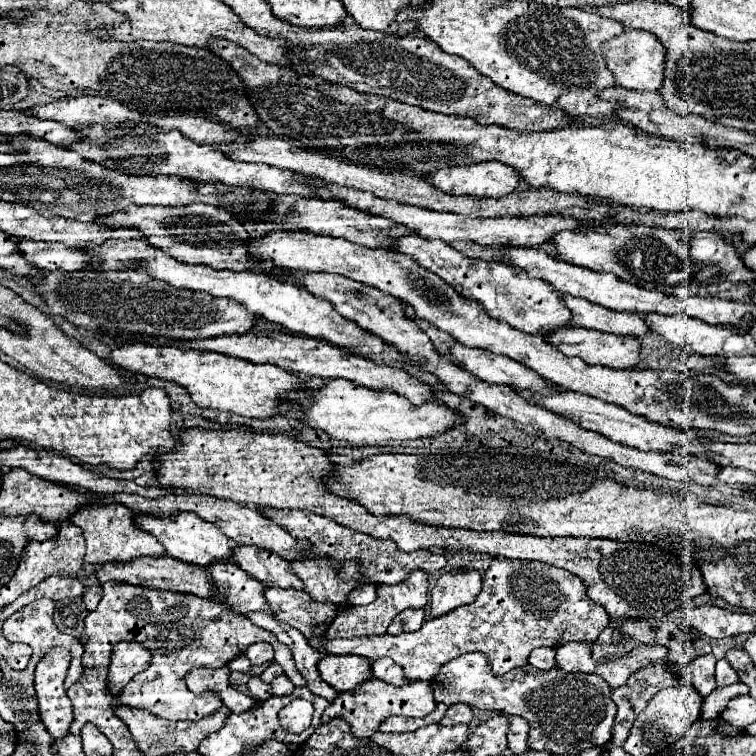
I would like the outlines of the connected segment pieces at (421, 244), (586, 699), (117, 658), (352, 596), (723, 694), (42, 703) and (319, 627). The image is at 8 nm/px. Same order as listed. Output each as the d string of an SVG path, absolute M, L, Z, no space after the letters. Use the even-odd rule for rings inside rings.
M416 234L402 236L398 240L386 238L386 242L396 250L410 258L414 258L426 270L438 274L444 282L448 282L460 296L476 300L484 306L488 316L494 320L508 322L512 328L522 330L526 334L548 332L550 328L556 330L560 326L570 324L570 310L562 304L560 292L556 292L548 282L538 278L528 278L524 270L516 266L508 266L502 262L486 262L474 260L464 256L462 252L454 250L450 244L442 240L426 240Z
M470 652L456 660L450 660L440 668L440 672L432 678L434 700L444 702L448 706L464 702L482 710L500 710L506 714L516 714L528 720L530 738L528 744L532 750L548 750L552 754L578 754L592 746L604 746L612 736L612 720L616 716L616 704L610 698L610 686L596 674L568 674L560 668L538 670L530 664L510 670L508 674L494 676L492 666L484 652Z
M120 642L114 646L112 664L108 672L108 688L118 694L124 688L124 678L134 678L138 672L148 668L150 652L138 642Z
M360 584L348 594L346 604L348 606L362 606L362 604L370 604L374 598L376 598L376 586L374 584Z
M742 682L724 686L724 688L716 688L712 694L708 694L708 696L704 698L700 718L704 718L704 720L718 718L718 716L724 712L728 700L734 698L734 696L740 696L740 694L748 694L748 686L744 686Z
M54 648L36 666L34 688L38 712L52 738L66 736L72 724L72 704L62 686L68 672L68 664L70 654L64 648Z
M266 588L264 596L270 602L274 616L298 628L306 638L326 636L328 624L342 608L336 604L316 604L312 596L306 596L304 590L292 588Z

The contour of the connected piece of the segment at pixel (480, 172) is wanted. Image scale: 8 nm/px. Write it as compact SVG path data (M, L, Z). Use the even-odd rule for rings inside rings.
M480 162L472 166L442 168L436 172L432 184L454 196L502 198L518 188L520 176L514 168L500 162Z

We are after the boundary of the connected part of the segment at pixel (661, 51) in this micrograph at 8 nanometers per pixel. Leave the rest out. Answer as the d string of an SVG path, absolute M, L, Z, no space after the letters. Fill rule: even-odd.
M628 30L622 36L616 36L610 42L606 42L602 46L602 52L618 86L628 90L638 90L638 92L660 90L660 84L664 82L666 48L660 44L660 40L654 34L644 30Z

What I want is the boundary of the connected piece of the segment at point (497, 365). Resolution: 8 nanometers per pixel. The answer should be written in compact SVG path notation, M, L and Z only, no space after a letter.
M460 342L452 344L450 350L452 358L462 364L468 372L472 372L476 378L490 382L490 384L506 384L516 390L532 390L546 394L550 392L550 386L540 378L534 370L514 362L508 356L500 356L488 350L476 350L468 348Z

